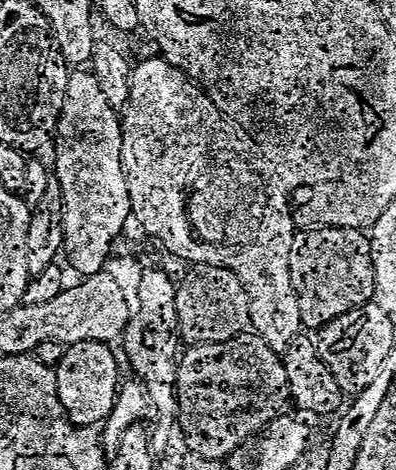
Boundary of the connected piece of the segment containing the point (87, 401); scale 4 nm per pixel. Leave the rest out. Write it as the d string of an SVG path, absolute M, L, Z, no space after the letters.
M80 342L69 347L67 356L56 368L57 395L61 401L61 407L65 410L65 417L74 426L100 427L111 416L111 412L117 403L117 392L123 381L123 375L117 371L117 358L113 355L114 347L104 342Z

